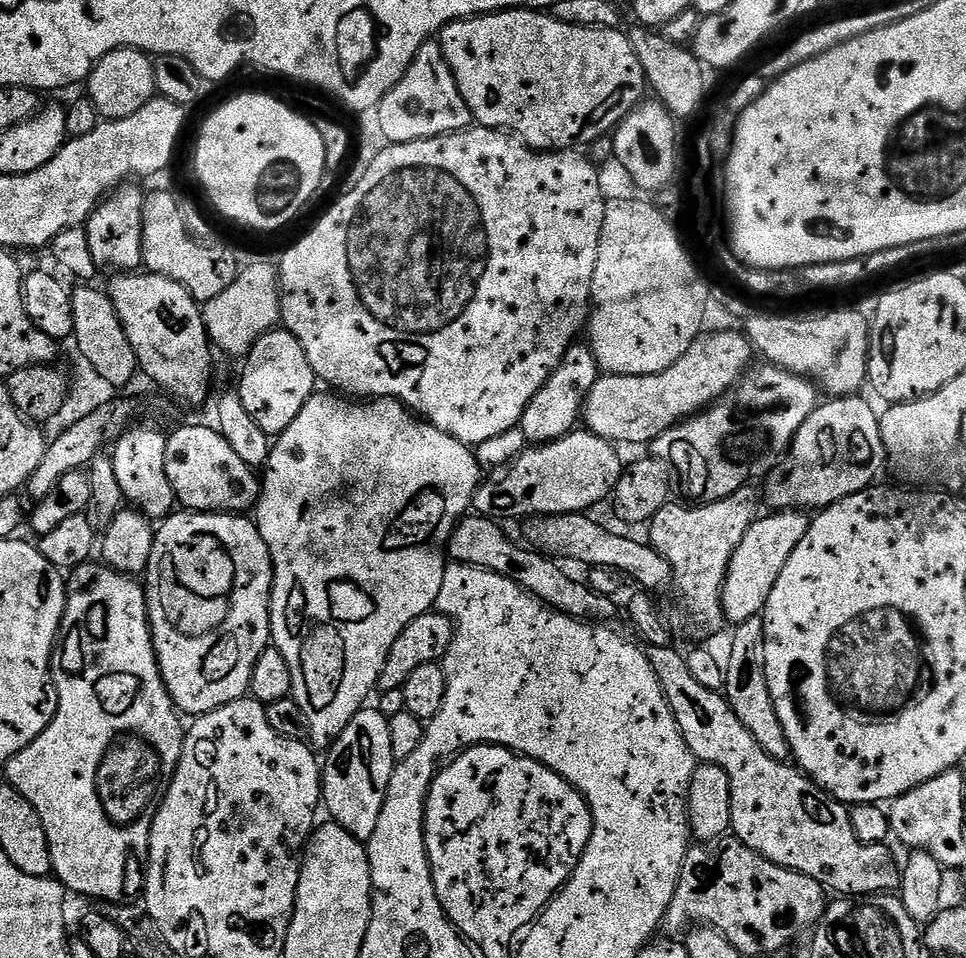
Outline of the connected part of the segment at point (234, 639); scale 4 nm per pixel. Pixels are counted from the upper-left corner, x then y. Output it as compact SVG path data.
M176 510L172 515L167 517L155 529L155 540L153 542L153 552L150 554L149 564L146 571L146 595L148 598L148 625L152 631L152 641L154 642L154 650L156 651L156 661L160 667L160 673L162 678L166 682L166 690L170 694L170 698L176 704L177 709L185 717L195 718L198 716L204 716L208 712L218 710L222 706L226 706L230 702L235 700L243 700L249 695L248 687L250 686L250 678L254 674L254 662L258 662L258 658L264 653L265 648L269 647L272 638L272 609L270 607L272 603L272 559L270 558L270 550L266 546L266 542L262 538L262 534L256 529L255 523L247 515L244 514L225 514L222 512L193 512L191 510Z

